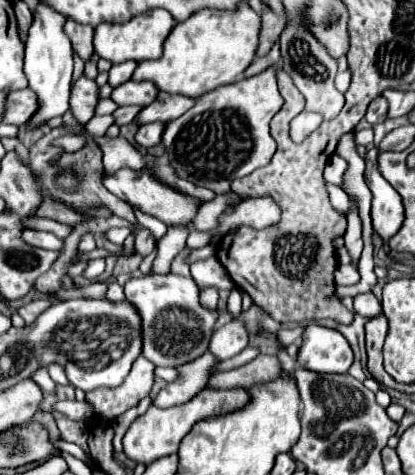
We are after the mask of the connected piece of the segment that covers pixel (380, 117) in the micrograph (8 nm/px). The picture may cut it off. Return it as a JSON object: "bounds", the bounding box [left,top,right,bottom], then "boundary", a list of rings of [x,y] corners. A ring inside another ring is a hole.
{"bounds":[365,97,388,123],"boundary":[[[376,97],[372,103],[368,106],[365,118],[368,122],[382,123],[387,118],[388,113],[388,101],[386,97]]]}

